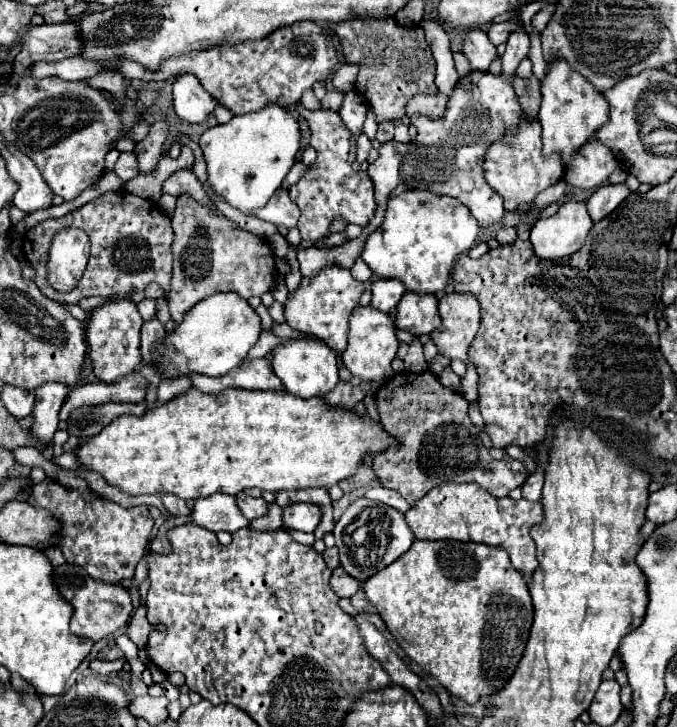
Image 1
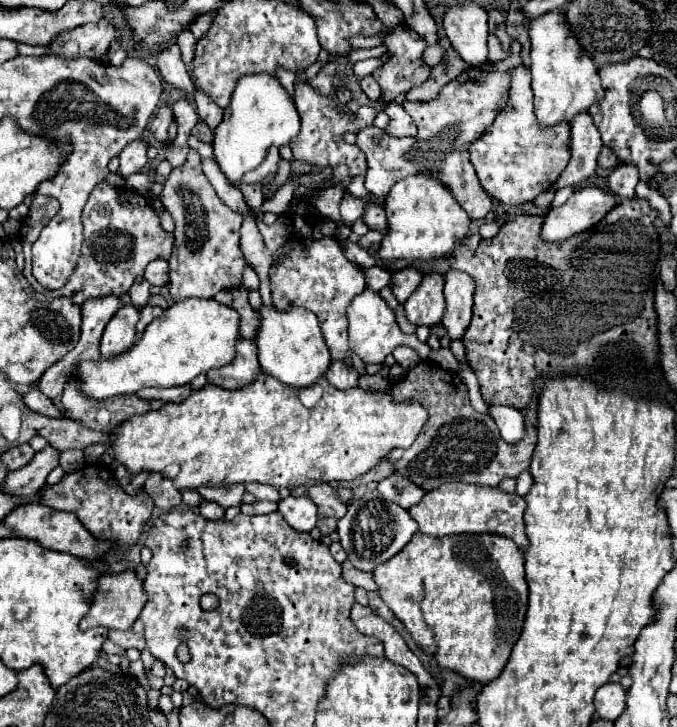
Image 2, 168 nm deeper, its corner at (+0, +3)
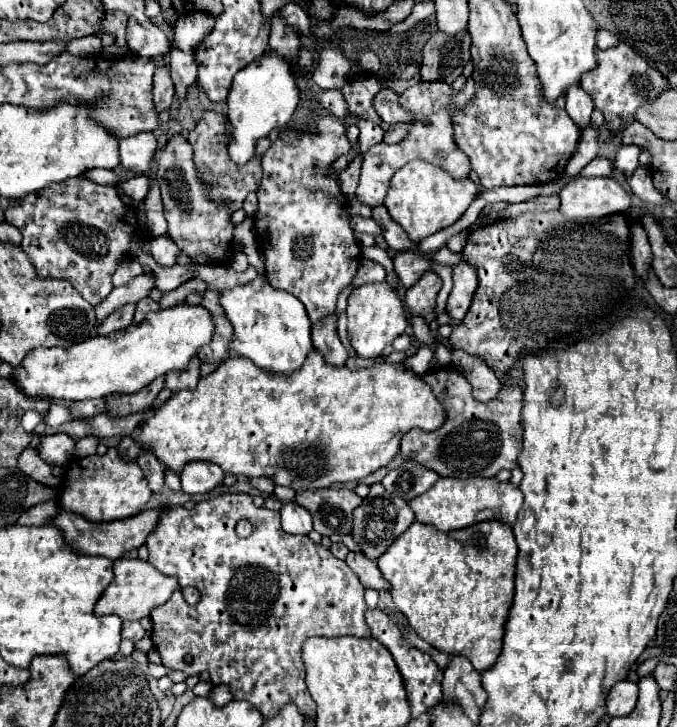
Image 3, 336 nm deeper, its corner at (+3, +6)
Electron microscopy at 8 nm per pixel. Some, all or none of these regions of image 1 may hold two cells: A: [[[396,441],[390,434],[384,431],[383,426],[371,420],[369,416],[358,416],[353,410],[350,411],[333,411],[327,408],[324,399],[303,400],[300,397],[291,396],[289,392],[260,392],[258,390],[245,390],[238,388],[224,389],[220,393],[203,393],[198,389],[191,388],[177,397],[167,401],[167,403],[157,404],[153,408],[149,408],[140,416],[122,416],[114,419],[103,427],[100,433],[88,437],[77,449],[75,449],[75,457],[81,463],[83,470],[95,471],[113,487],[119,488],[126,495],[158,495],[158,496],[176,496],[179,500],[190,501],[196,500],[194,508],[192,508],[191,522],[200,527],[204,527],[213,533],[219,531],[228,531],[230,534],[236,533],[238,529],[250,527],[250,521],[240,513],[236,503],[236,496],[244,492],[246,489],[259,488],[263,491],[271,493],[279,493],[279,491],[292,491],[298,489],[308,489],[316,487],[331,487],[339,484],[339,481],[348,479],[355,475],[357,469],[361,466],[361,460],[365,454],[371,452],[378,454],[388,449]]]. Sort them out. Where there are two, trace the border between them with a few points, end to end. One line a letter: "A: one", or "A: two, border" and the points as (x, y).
A: two, border (235, 496), (224, 492), (214, 492), (208, 496), (200, 497), (196, 501)

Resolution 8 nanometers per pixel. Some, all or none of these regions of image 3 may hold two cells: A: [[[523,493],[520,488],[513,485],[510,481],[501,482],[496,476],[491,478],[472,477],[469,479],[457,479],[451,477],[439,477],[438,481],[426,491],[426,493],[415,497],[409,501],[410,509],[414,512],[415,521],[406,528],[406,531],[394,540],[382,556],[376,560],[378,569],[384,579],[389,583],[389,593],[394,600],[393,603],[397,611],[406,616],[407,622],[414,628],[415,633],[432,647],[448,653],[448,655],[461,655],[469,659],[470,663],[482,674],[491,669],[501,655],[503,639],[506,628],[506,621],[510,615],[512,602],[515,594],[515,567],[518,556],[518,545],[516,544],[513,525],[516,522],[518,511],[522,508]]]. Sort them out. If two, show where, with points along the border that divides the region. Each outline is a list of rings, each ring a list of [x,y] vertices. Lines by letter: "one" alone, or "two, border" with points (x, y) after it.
A: two, border (415, 520), (430, 524), (443, 532), (485, 520), (499, 520), (512, 526)

